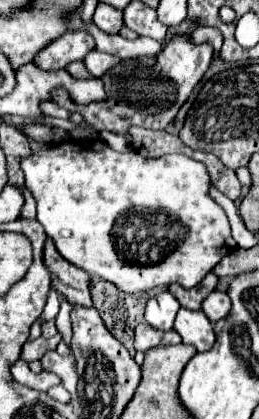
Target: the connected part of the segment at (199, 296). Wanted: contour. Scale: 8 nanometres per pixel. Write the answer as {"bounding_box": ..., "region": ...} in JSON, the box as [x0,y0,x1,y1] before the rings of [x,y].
{"bounding_box":[168,274,218,310],"region":[[[208,274],[194,288],[184,288],[180,284],[170,284],[168,290],[178,298],[178,302],[180,302],[182,308],[186,308],[186,310],[200,310],[200,304],[216,288],[216,282],[218,282],[218,278],[214,274]]]}

